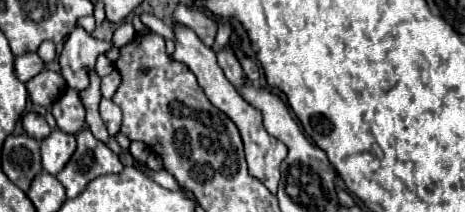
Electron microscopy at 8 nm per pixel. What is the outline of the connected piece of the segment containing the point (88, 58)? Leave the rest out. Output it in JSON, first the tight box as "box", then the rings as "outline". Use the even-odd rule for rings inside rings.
{"box":[59,27,113,91],"outline":[[[75,27],[59,55],[59,65],[61,65],[61,75],[67,81],[67,87],[81,91],[89,85],[89,71],[95,67],[95,59],[99,53],[105,49],[111,49],[113,43],[95,39],[89,35],[83,27]]]}

